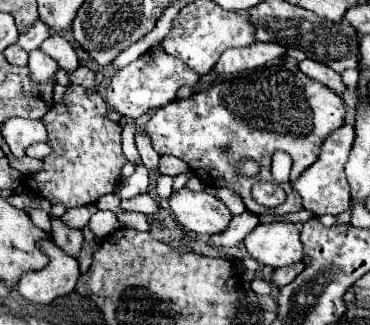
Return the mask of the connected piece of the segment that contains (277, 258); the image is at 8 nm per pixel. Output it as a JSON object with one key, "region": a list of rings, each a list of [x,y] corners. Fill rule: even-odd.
{"region":[[[264,223],[258,225],[244,239],[246,251],[260,263],[272,267],[286,267],[300,263],[304,257],[304,245],[300,241],[300,229],[294,223]]]}

